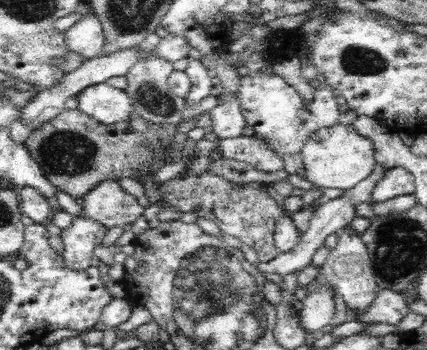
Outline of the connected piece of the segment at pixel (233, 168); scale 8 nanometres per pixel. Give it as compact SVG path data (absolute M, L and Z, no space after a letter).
M223 157L215 160L207 170L215 175L221 175L229 182L239 184L239 186L254 181L270 184L274 181L285 180L289 175L284 168L279 171L263 171L251 166L250 163Z

